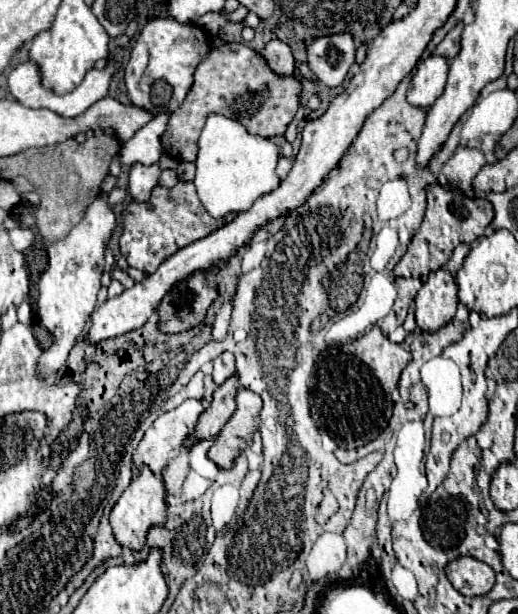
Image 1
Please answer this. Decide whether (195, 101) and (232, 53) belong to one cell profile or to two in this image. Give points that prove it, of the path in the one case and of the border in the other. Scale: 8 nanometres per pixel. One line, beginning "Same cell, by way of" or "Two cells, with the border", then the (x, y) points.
Same cell, by way of (214, 74)

